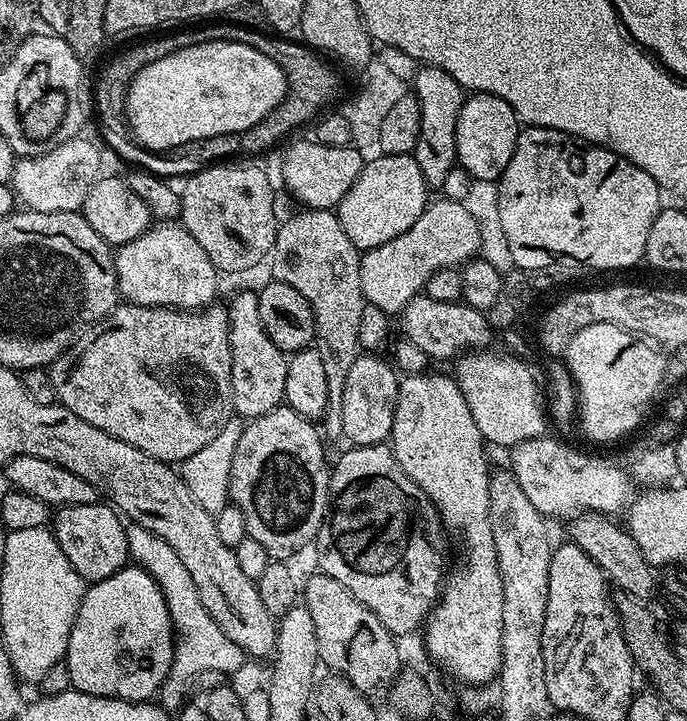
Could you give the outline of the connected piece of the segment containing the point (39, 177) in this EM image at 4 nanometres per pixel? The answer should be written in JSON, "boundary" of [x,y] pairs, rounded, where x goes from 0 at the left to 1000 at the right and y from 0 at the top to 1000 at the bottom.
{"boundary":[[[112,191],[87,194],[58,216],[25,221],[23,234],[15,251],[23,276],[42,294],[116,294],[125,280],[125,269],[148,243],[146,205],[134,194]]]}

